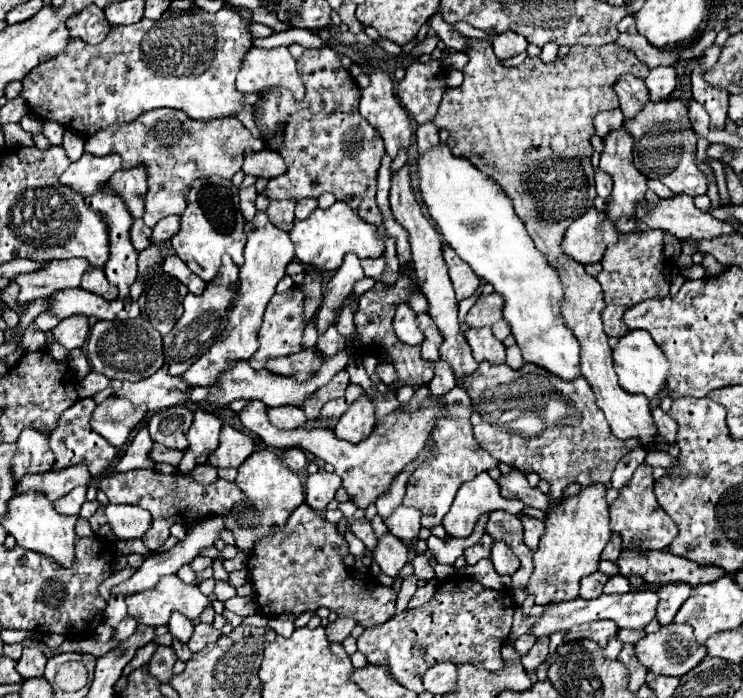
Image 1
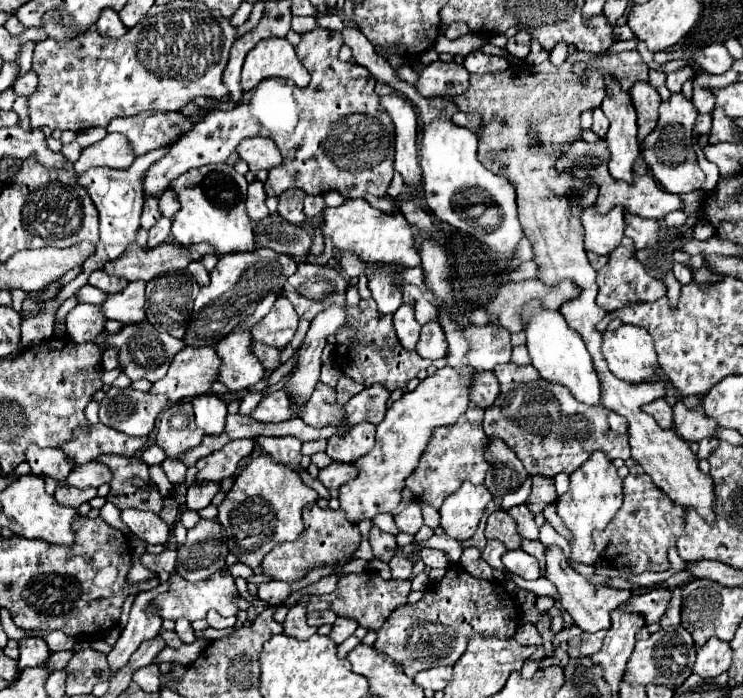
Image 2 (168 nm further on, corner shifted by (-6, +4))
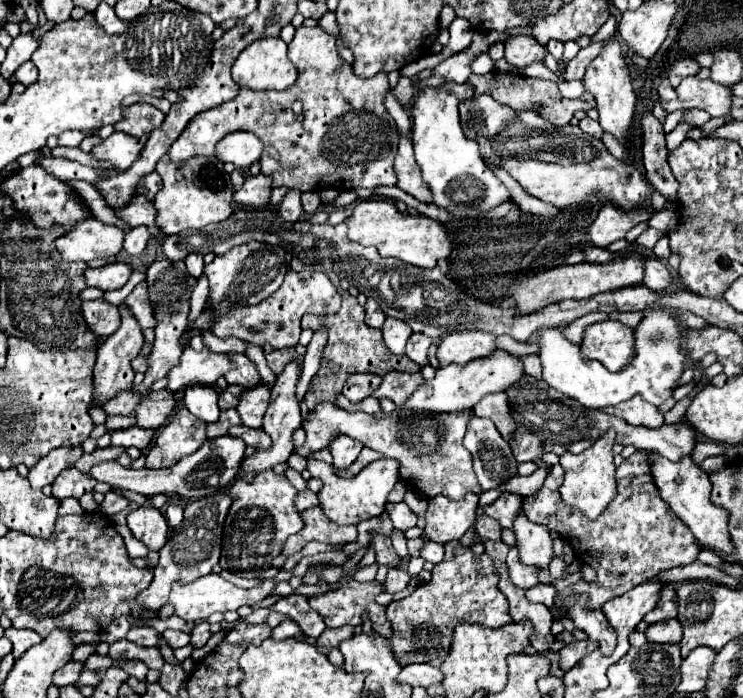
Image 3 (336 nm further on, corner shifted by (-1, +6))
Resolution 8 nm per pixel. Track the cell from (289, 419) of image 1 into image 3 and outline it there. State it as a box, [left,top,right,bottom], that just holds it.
[237,386,271,428]

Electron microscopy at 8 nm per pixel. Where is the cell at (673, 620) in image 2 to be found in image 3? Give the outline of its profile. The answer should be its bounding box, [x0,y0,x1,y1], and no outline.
[645,618,681,644]

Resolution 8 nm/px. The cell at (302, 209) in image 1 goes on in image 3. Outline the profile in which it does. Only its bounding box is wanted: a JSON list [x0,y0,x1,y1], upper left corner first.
[301,192,321,216]

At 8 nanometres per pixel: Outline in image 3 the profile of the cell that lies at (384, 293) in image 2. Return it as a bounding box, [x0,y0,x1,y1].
[365,300,385,328]

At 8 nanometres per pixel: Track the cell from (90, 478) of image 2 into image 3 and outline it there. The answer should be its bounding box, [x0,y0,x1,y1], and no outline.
[89,436,245,498]

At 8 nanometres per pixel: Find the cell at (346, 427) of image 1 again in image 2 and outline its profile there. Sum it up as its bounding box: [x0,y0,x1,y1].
[326,422,376,464]

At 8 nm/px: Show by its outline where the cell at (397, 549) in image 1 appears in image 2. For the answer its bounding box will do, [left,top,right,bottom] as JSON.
[390,550,414,580]

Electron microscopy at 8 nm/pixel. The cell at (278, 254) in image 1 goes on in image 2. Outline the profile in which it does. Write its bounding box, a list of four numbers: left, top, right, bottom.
[216,328,264,392]

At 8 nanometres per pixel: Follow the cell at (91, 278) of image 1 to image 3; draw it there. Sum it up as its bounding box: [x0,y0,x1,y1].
[85,262,131,290]

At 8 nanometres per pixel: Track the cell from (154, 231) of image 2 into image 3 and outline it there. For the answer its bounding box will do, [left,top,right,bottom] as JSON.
[123,226,151,256]

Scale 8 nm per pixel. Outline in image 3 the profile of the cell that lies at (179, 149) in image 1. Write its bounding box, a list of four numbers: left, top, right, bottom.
[115,102,165,138]

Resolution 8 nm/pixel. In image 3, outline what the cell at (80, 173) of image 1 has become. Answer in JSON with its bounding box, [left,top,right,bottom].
[91,132,147,170]

